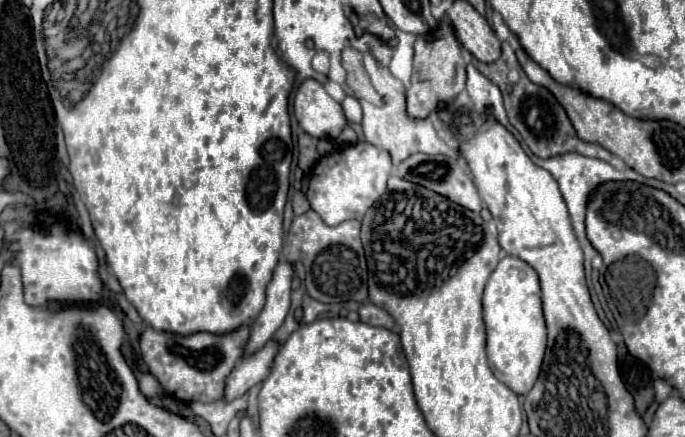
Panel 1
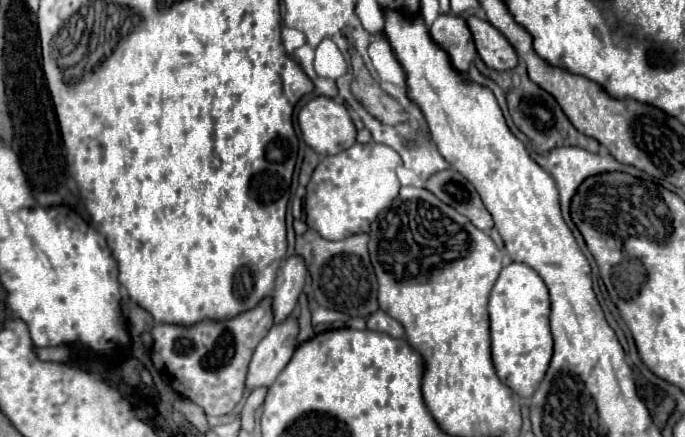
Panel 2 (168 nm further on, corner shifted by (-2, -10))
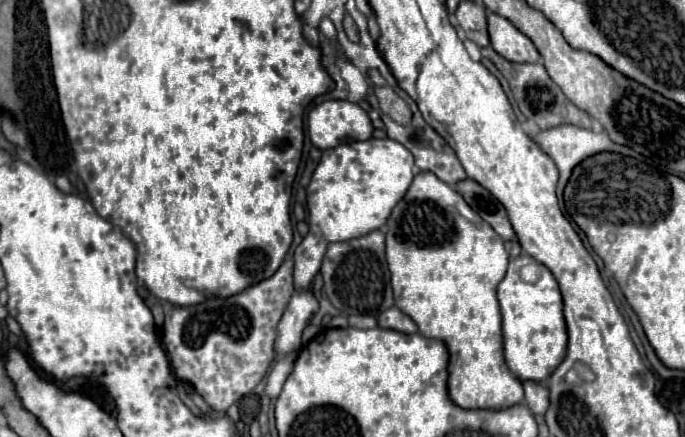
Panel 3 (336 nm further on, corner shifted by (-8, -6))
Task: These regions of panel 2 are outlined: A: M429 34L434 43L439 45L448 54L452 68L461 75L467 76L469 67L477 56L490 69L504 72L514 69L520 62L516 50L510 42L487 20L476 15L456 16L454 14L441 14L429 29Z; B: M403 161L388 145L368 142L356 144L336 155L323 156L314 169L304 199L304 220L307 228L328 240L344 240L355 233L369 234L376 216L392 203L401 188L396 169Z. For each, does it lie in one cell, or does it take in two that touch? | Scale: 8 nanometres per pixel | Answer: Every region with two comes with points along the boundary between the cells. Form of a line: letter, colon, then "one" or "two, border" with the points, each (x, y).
A: two, border (465, 17), (465, 23), (473, 40), (477, 55)
B: one

